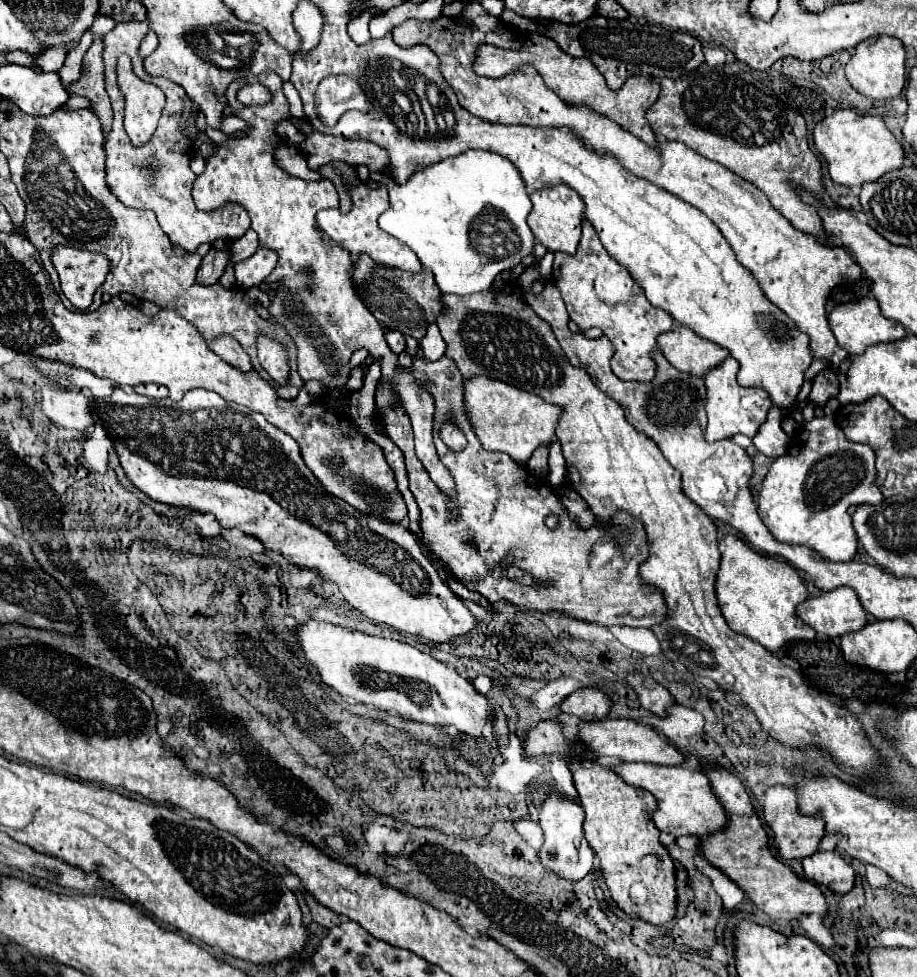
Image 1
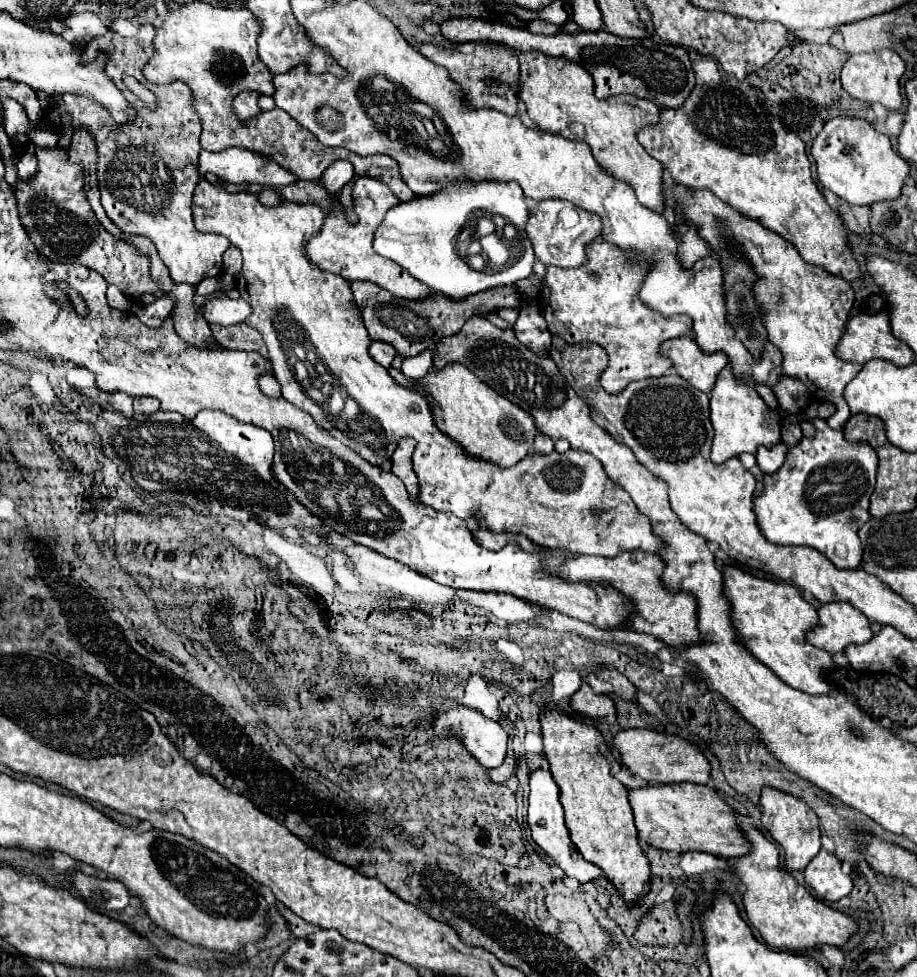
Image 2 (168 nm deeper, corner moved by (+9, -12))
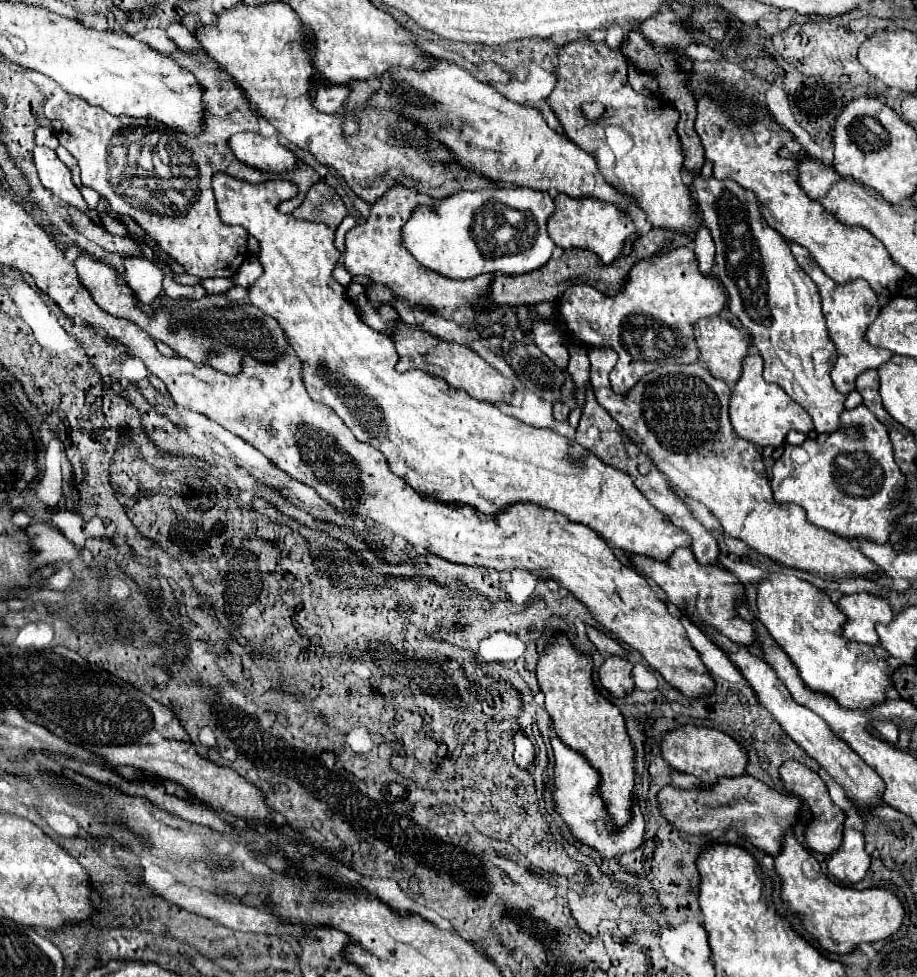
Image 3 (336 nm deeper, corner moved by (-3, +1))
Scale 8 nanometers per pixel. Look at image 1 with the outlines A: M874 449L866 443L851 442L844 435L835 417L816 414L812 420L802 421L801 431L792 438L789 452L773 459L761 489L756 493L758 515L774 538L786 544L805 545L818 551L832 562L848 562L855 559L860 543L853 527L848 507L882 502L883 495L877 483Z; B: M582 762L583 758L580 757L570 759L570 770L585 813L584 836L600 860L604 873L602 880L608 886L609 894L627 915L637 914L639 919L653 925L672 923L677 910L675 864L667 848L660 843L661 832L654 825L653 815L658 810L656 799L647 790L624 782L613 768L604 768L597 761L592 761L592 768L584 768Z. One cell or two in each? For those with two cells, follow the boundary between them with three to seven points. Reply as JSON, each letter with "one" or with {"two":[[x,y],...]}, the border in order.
{"A":"one","B":"one"}

